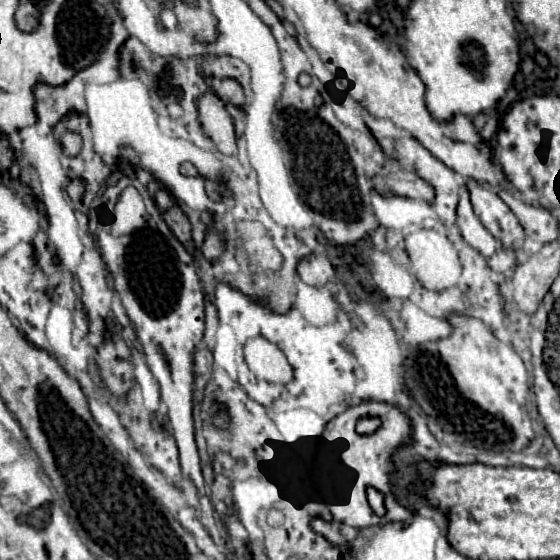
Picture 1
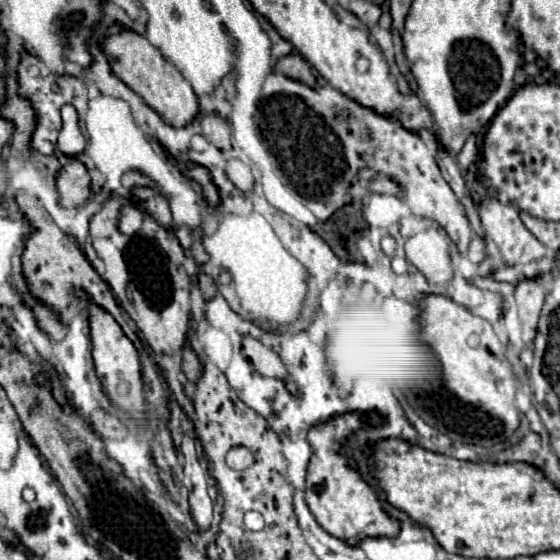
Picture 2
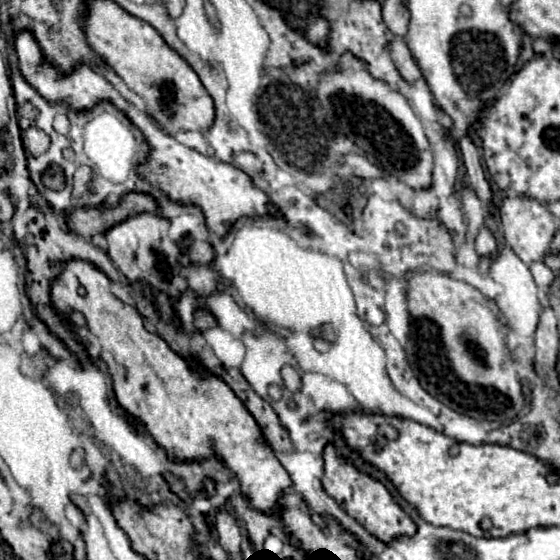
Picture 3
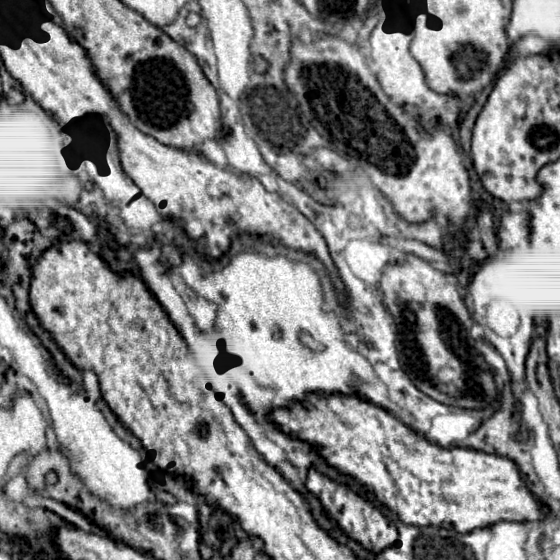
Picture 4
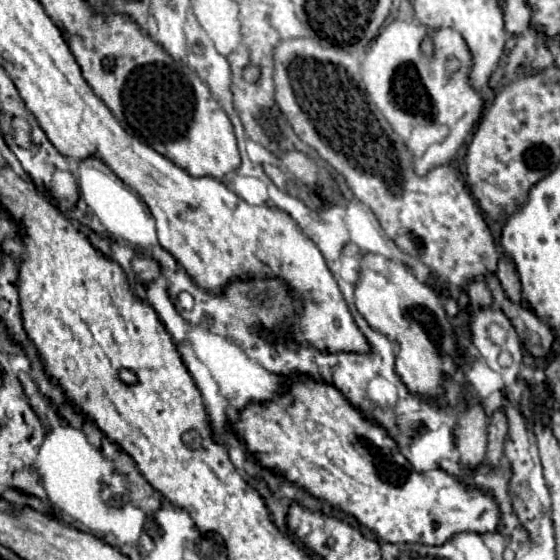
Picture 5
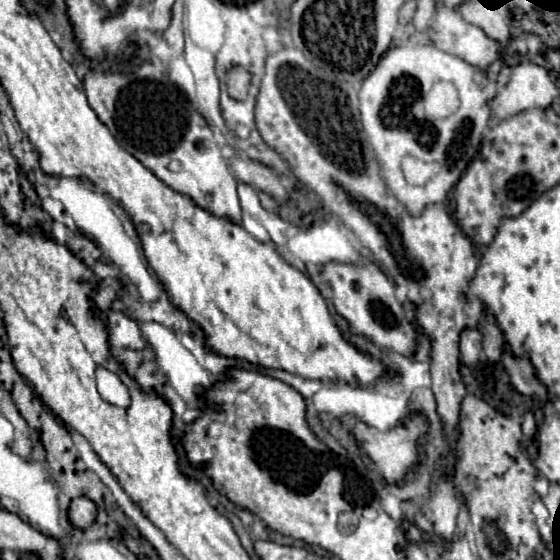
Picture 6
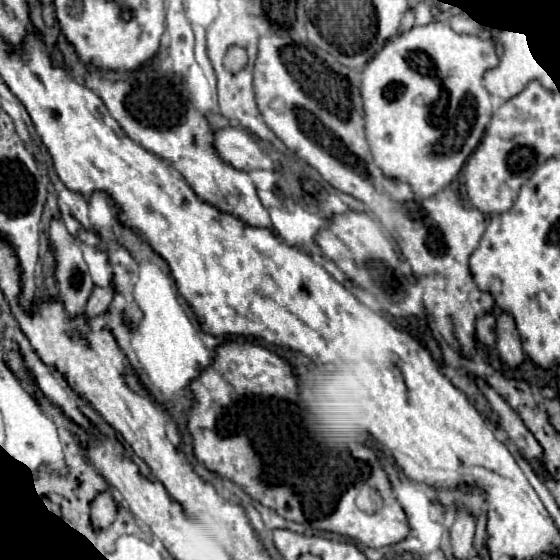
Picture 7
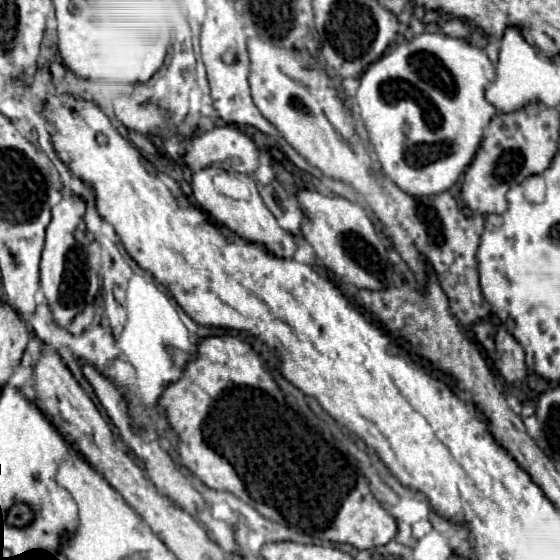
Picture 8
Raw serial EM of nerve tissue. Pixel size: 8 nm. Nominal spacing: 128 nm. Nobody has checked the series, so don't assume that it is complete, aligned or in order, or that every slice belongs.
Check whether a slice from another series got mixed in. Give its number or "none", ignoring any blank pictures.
none

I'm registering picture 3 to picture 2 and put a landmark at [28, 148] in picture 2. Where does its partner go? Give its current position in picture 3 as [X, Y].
[37, 150]

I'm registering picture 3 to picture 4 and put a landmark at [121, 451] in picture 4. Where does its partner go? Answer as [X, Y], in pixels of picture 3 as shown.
[133, 456]

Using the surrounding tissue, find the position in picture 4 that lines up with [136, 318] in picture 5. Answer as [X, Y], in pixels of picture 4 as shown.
[142, 310]

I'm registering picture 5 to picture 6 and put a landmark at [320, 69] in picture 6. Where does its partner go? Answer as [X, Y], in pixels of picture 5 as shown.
[324, 48]

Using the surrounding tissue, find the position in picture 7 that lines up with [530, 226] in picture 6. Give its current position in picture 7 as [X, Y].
[540, 196]

